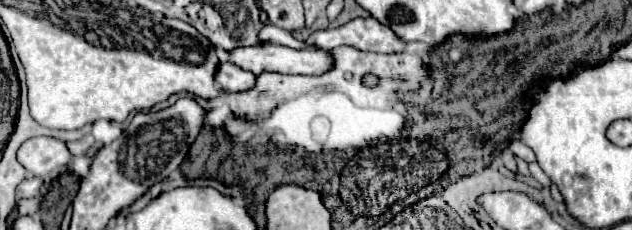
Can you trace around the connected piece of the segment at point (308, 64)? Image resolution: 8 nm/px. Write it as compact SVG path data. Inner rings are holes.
M263 44L257 48L243 48L229 52L231 62L253 74L279 72L279 74L305 74L321 76L335 66L335 58L329 50L305 48L293 50L279 44Z

